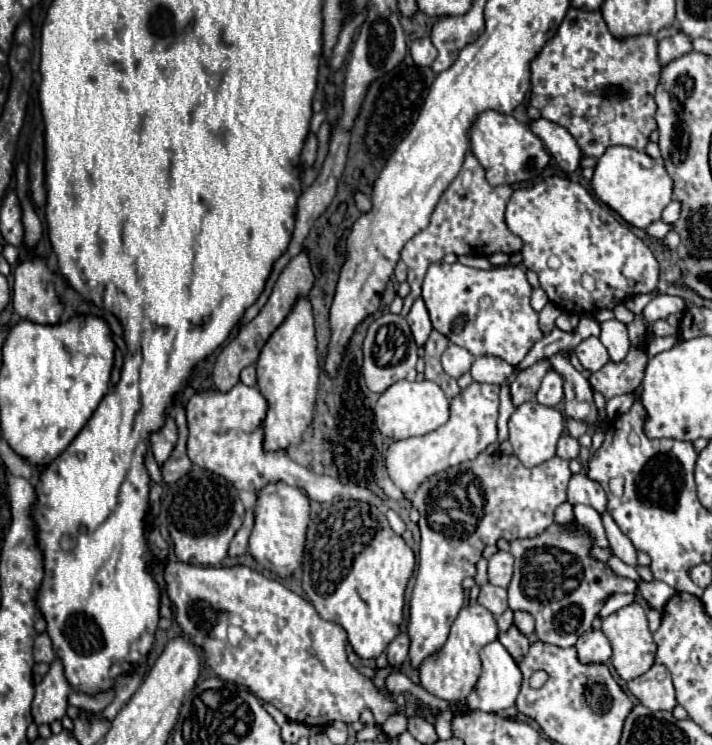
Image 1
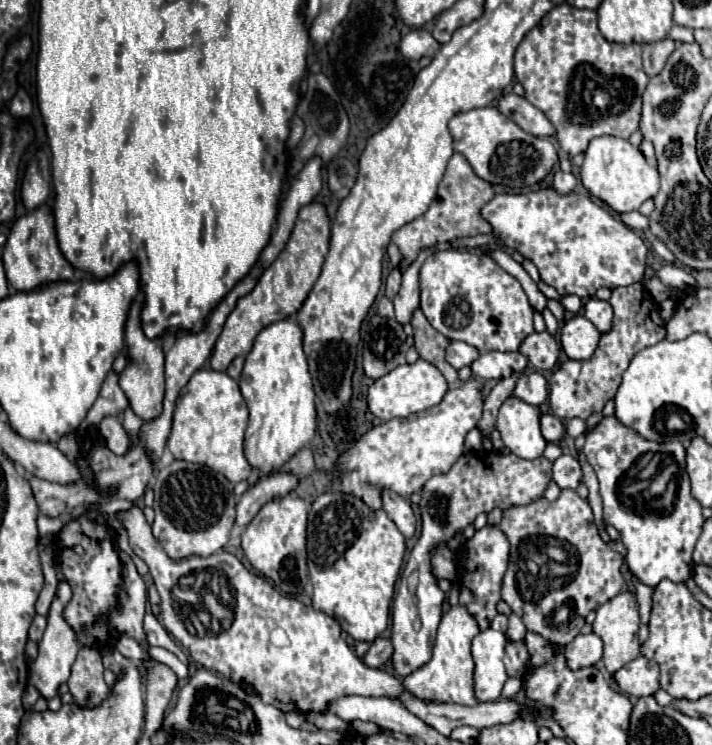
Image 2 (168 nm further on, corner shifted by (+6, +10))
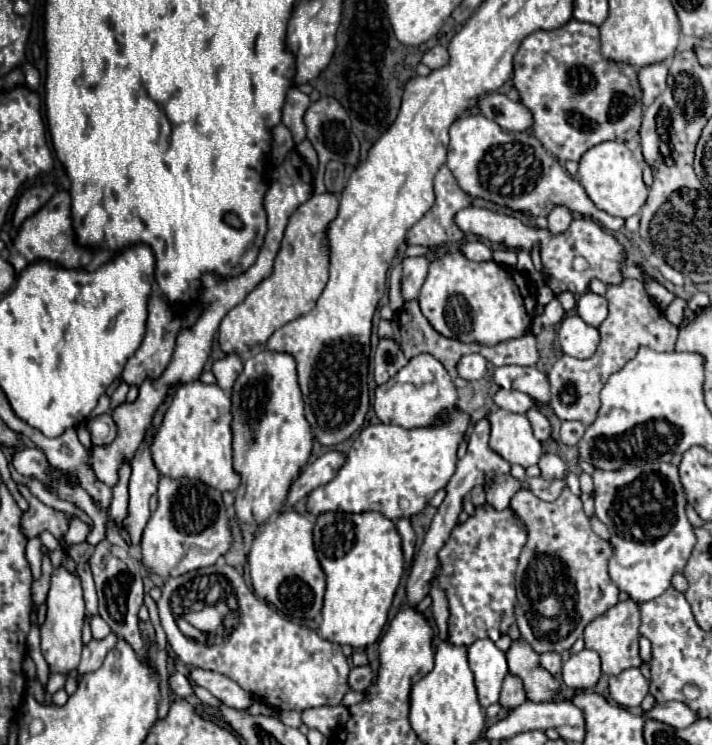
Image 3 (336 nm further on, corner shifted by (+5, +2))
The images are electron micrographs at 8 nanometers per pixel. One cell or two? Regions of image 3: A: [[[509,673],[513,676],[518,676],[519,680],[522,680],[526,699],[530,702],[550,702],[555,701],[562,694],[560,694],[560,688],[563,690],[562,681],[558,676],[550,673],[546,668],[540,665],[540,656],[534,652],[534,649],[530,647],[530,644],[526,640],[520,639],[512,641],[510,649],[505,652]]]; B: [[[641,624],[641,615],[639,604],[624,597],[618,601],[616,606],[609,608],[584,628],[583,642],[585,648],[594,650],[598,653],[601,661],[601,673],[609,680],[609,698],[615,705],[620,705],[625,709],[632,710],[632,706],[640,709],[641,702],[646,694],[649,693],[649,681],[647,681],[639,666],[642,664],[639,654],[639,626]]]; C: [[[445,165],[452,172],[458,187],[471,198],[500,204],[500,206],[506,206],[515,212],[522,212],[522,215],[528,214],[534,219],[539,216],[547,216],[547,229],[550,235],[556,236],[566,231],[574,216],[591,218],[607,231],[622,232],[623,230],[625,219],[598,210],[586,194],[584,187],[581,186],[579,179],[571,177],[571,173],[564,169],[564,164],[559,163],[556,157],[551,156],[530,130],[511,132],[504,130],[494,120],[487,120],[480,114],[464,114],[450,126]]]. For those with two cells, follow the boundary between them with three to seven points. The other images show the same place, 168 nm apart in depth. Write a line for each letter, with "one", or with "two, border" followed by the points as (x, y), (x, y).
A: one
B: two, border (637, 667), (627, 667), (608, 677)
C: two, border (574, 215), (563, 205), (558, 205), (547, 216)

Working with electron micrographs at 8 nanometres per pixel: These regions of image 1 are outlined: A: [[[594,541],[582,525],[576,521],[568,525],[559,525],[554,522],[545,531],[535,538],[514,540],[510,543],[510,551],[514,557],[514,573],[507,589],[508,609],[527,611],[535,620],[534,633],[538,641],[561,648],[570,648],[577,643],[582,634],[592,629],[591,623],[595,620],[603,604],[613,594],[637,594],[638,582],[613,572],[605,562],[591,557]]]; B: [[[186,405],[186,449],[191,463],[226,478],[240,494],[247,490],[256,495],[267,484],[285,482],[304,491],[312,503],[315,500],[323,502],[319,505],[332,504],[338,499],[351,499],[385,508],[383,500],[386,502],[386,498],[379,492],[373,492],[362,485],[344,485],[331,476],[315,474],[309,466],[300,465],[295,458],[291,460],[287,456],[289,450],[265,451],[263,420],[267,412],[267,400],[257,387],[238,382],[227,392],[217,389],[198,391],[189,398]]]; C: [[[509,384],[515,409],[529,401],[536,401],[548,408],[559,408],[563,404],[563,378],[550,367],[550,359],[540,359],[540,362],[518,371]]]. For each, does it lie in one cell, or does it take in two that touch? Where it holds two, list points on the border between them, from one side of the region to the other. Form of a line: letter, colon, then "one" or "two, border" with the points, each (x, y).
A: one
B: one
C: two, border (551, 368), (544, 374), (538, 385), (534, 400)

